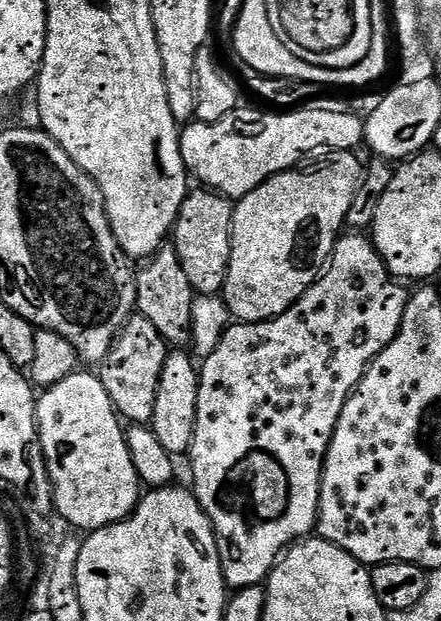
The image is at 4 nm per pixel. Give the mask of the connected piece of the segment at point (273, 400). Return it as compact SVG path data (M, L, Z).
M357 231L346 232L344 235L338 237L337 246L333 249L333 256L330 257L328 265L325 266L316 283L311 286L309 290L292 305L292 307L290 307L283 315L273 317L269 321L230 324L229 329L225 332L223 339L219 343L219 347L215 347L215 351L211 351L211 355L200 362L199 403L197 404L197 418L195 419L195 435L193 436L193 445L190 447L187 454L187 460L193 464L193 482L191 482L193 494L196 495L197 502L201 504L205 514L211 519L213 529L217 533L217 546L221 552L221 570L225 576L226 586L228 586L230 590L236 591L239 589L246 589L252 585L259 585L268 582L270 573L272 573L273 568L277 566L277 562L281 560L285 550L290 548L294 543L308 538L310 534L316 530L317 512L319 511L319 495L321 494L321 476L323 475L323 467L325 466L325 456L331 447L333 432L339 423L339 415L343 415L343 407L347 403L347 399L353 394L353 390L357 388L357 384L361 382L365 372L369 370L369 364L373 362L373 360L377 358L377 356L379 356L379 354L381 354L395 339L395 335L403 323L403 311L405 310L405 305L409 302L411 296L410 290L407 291L404 288L408 289L400 280L395 279L393 274L389 272L389 268L383 263L383 259L379 255L379 251L374 247L372 240L370 240L368 236L362 235Z

